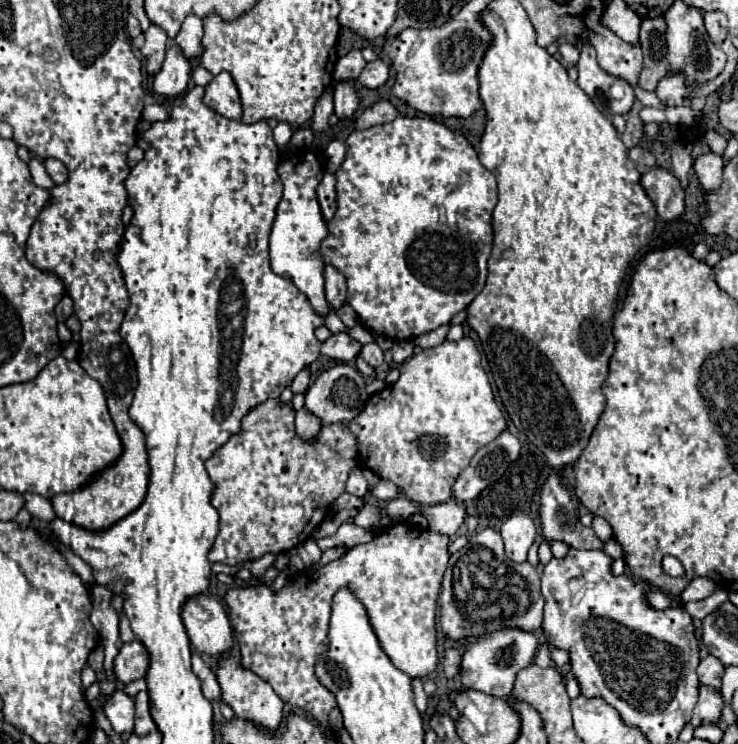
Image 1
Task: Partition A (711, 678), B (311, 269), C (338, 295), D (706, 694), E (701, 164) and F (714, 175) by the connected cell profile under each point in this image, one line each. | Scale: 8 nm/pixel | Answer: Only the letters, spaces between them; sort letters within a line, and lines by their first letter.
A
B
C
D
E F

